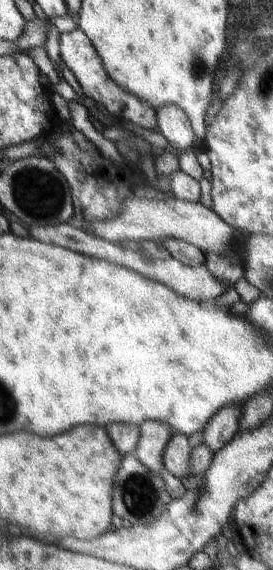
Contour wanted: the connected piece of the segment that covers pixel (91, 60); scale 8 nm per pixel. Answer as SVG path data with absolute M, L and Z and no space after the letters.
M80 29L69 33L60 33L59 46L61 60L72 71L86 97L92 98L100 106L104 106L110 114L132 122L135 127L146 128L146 130L154 130L156 132L159 130L155 108L152 108L145 100L131 95L131 92L128 92L125 88L119 87L119 84L116 84L107 75L97 50Z

